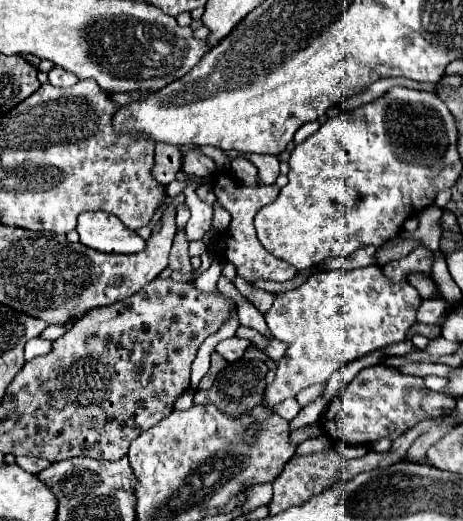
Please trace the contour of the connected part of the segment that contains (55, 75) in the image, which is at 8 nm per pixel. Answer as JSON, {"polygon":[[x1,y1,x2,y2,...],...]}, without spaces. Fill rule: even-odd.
{"polygon":[[58,65,48,73,48,79,54,87,72,87,78,81,78,77,74,73,68,73,66,69,62,69]]}

